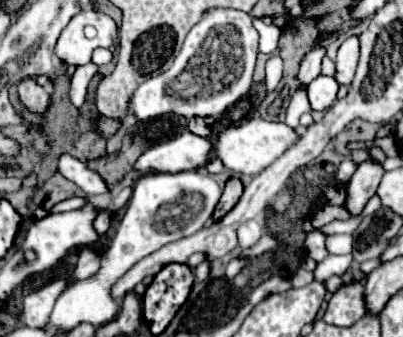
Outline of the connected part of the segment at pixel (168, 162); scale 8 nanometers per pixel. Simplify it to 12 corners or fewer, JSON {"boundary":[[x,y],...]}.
{"boundary":[[184,132],[146,150],[136,170],[206,166],[212,140]]}

